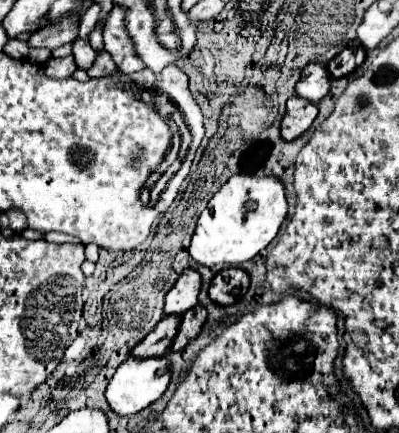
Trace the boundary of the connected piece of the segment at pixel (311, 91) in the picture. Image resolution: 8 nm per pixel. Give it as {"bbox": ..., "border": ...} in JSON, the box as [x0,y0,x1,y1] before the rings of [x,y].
{"bbox":[296,63,330,103],"border":[[[308,63],[296,85],[296,93],[312,103],[318,103],[330,91],[330,73],[322,63]]]}

